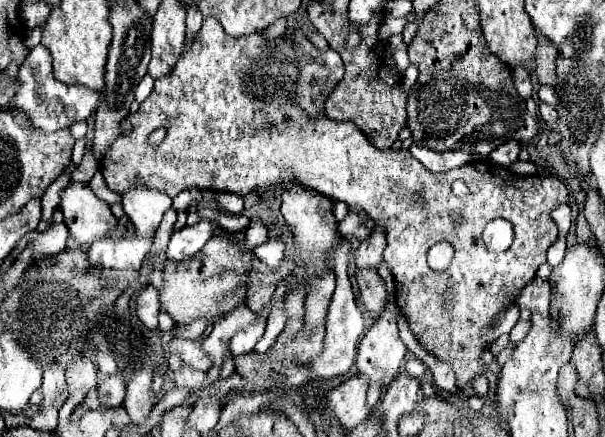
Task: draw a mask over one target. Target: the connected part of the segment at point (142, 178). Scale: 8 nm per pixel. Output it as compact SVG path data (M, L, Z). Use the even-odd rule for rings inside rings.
M214 16L204 18L200 32L192 40L190 48L182 52L172 72L158 78L150 98L140 104L140 110L120 122L122 130L134 128L134 132L130 136L120 134L112 142L112 148L104 154L102 176L108 188L122 194L134 184L144 184L174 198L180 190L188 188L246 196L254 190L298 184L322 196L342 200L356 212L364 210L376 224L386 228L388 246L384 250L384 262L394 276L396 304L400 312L410 322L410 328L420 344L438 360L454 366L456 380L460 388L466 390L484 368L480 360L484 352L480 346L484 330L492 324L496 314L514 304L520 290L534 280L538 266L546 262L546 250L558 238L558 226L550 212L568 202L564 182L556 176L548 176L546 186L546 176L514 178L508 168L500 168L492 162L472 162L464 168L450 170L448 174L430 172L408 150L382 152L374 148L356 124L334 122L326 114L308 116L296 104L298 74L300 64L296 64L296 44L292 44L290 38L280 36L276 40L268 40L264 30L234 38L224 32ZM256 112L266 116L264 130L258 130L254 124ZM158 128L166 130L166 138L158 146L152 146L148 144L148 138ZM414 192L422 196L426 206L414 204ZM494 218L504 218L514 228L514 242L502 254L488 250L482 240L486 222L492 222ZM438 242L450 242L454 248L452 264L444 272L434 272L426 262L428 250ZM446 294L454 294L454 298L448 300Z

